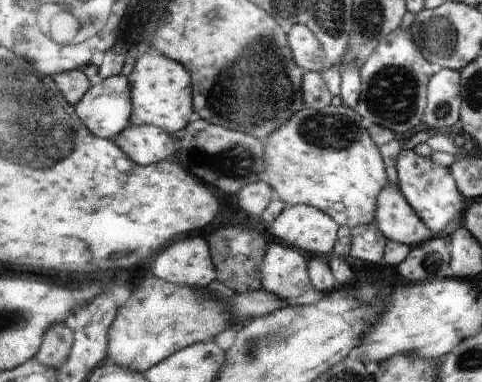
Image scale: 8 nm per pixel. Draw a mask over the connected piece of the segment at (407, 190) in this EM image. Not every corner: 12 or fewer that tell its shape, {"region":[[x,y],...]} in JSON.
{"region":[[406,148],[398,187],[436,236],[463,216],[450,168]]}

